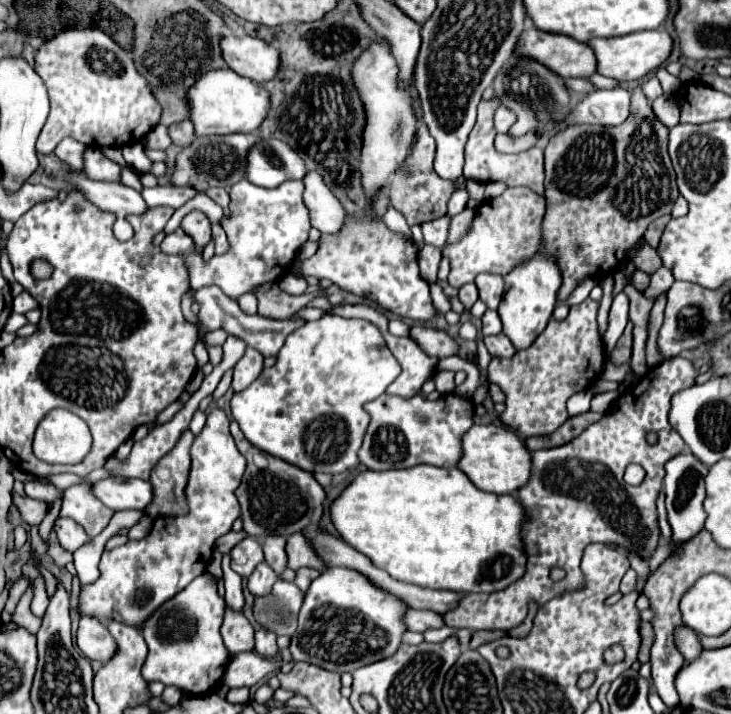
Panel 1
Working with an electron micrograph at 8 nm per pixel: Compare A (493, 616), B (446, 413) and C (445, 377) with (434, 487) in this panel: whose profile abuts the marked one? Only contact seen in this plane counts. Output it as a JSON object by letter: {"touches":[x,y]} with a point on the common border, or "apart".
{"A":{"touches":[444,589]},"B":{"touches":[392,469]},"C":"apart"}

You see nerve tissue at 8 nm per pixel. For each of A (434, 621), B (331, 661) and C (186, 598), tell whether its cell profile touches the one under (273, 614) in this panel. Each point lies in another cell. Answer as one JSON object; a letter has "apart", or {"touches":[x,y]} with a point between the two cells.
{"A":"apart","B":{"touches":[298,615]},"C":"apart"}

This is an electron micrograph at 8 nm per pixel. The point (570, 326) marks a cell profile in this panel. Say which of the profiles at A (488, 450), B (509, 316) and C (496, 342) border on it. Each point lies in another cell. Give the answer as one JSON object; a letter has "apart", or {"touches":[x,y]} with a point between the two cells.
{"A":{"touches":[512,429]},"B":{"touches":[537,338]},"C":{"touches":[504,357]}}

